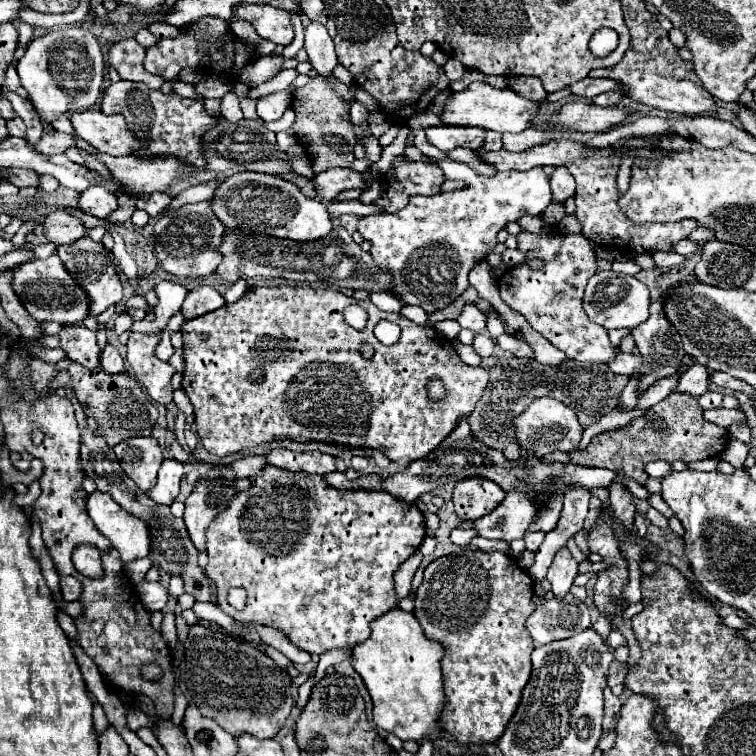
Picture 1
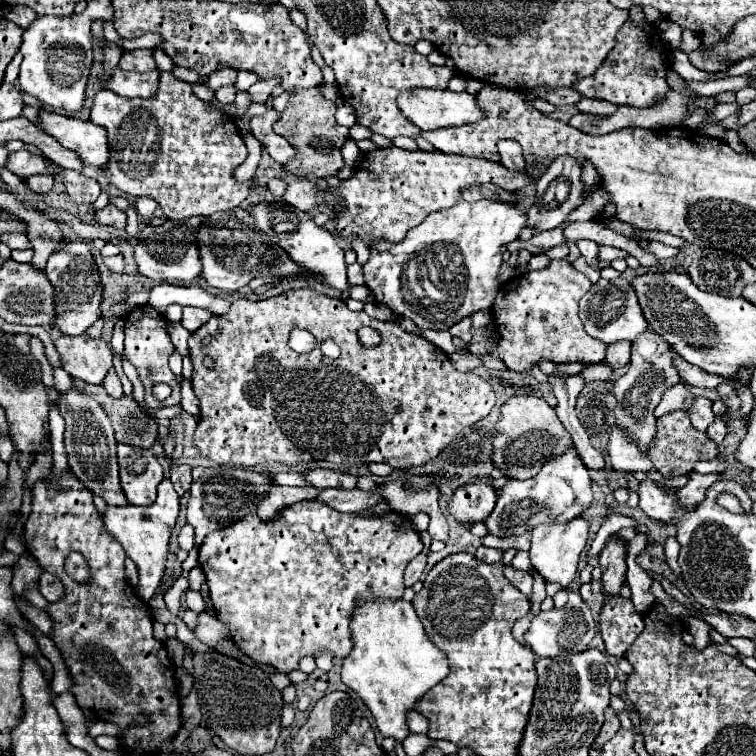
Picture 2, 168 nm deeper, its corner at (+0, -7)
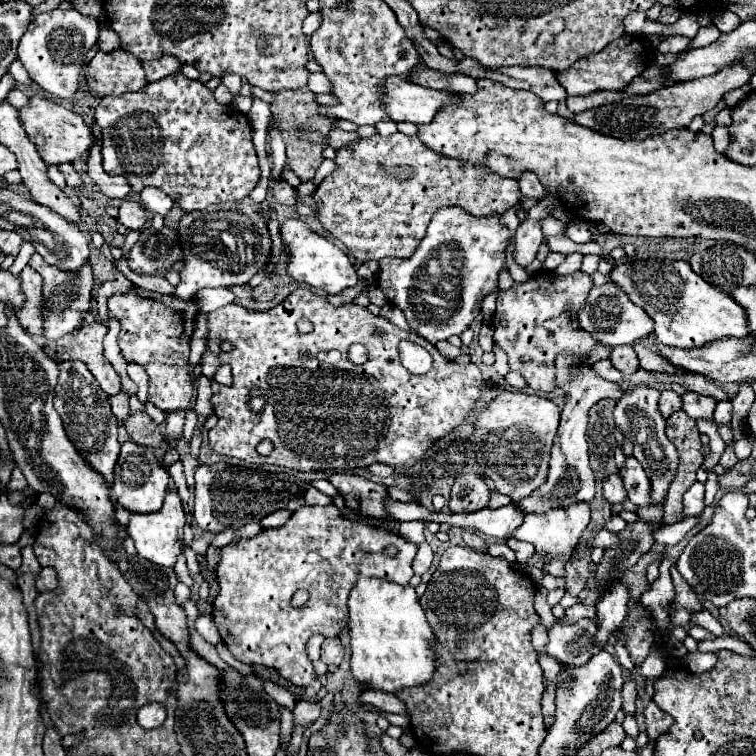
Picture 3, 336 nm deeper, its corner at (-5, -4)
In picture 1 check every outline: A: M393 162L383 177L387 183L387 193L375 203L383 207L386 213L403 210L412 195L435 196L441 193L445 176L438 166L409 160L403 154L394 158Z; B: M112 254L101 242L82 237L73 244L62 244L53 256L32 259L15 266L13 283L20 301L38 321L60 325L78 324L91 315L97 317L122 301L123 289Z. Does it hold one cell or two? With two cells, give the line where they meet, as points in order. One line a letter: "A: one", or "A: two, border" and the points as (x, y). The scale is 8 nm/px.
A: one
B: two, border (56, 253), (69, 273), (86, 291), (90, 300), (91, 314)

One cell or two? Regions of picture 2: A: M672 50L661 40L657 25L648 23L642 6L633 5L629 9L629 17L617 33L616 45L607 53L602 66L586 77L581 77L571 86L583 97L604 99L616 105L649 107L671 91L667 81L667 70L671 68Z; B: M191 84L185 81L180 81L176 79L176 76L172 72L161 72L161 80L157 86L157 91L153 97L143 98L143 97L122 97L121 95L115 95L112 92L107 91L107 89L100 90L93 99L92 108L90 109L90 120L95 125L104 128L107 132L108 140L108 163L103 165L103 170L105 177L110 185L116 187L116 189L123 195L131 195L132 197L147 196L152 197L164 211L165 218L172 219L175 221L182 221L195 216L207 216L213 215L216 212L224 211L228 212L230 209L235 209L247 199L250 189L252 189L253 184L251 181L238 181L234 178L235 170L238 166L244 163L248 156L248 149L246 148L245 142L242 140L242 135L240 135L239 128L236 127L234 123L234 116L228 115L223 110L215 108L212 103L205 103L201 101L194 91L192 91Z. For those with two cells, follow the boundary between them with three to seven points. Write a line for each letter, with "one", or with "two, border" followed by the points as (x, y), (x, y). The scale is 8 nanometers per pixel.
A: one
B: one

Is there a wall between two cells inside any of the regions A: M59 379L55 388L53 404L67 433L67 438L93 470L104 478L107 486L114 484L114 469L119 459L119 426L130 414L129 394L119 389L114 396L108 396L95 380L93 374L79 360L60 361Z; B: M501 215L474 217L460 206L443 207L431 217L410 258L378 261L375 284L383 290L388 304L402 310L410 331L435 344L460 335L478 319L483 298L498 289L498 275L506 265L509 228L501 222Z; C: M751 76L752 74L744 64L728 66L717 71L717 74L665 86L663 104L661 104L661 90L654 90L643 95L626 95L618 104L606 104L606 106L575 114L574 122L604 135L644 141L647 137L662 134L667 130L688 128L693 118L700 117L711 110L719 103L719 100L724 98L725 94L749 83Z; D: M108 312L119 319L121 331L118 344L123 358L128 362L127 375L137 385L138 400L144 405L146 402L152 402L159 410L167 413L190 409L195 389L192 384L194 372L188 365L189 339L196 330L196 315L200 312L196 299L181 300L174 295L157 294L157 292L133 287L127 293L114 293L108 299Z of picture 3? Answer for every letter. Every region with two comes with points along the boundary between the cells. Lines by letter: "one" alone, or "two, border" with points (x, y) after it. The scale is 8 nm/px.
A: two, border (110, 397), (109, 403), (112, 414), (120, 424)
B: one
C: one
D: two, border (128, 363), (138, 363), (146, 372), (148, 376), (148, 401)

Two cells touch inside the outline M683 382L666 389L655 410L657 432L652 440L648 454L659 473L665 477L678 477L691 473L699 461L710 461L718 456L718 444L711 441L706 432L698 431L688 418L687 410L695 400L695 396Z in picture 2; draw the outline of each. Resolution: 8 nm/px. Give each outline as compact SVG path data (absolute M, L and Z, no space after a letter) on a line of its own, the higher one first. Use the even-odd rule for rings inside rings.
M683 382L666 389L655 410L657 418L663 417L671 411L687 411L695 400L695 396Z
M671 411L663 417L657 418L655 440L652 440L646 456L665 477L689 474L699 461L710 461L718 456L718 444L711 441L706 434L706 432L694 428L687 411Z

